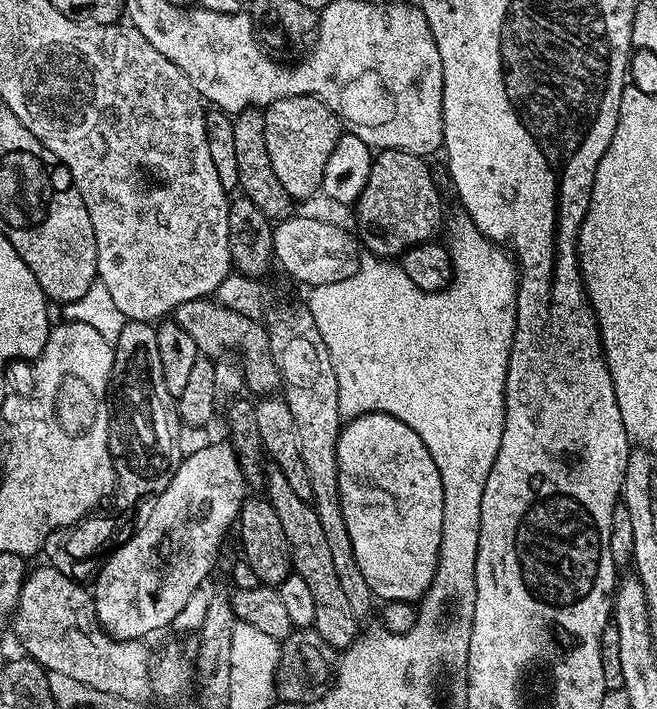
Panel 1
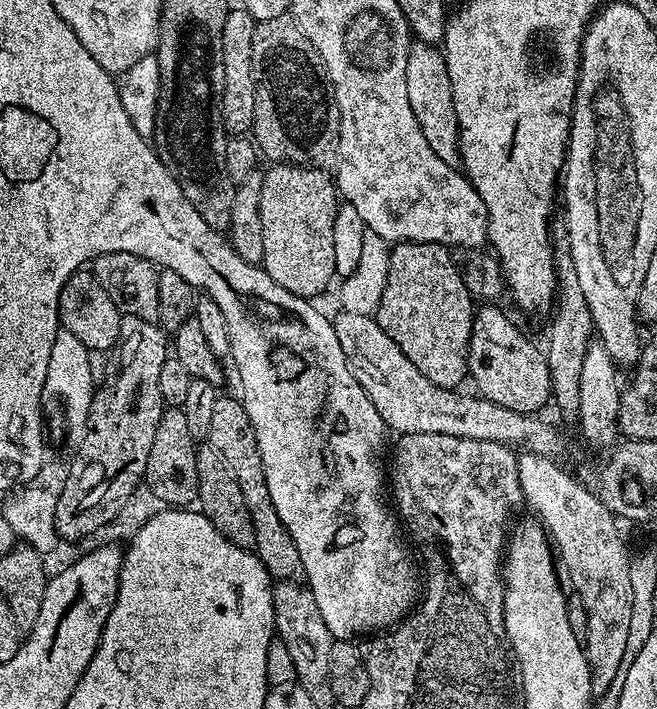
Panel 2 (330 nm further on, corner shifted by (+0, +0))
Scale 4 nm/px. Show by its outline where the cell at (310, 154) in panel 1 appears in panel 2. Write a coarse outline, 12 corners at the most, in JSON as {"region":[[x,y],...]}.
{"region":[[320,166],[260,180],[262,266],[316,298],[336,276],[338,189]]}

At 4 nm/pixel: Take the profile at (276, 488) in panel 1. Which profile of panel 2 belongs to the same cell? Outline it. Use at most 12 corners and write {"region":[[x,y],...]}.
{"region":[[217,395],[206,440],[226,458],[273,581],[304,584],[239,399]]}

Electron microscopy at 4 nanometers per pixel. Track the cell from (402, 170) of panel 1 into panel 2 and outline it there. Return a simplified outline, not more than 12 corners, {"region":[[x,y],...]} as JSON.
{"region":[[391,245],[375,315],[440,388],[468,376],[474,299],[445,245]]}

